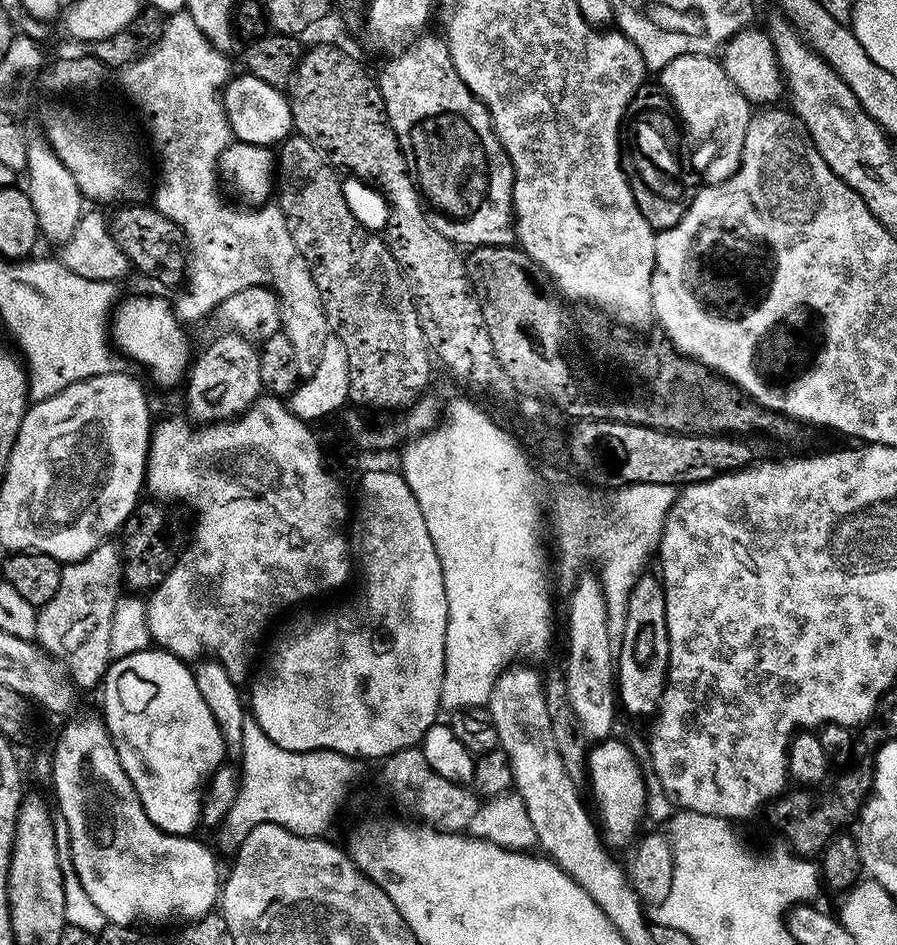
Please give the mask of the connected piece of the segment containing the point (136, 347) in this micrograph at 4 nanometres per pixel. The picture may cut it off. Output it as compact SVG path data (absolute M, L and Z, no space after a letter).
M132 296L123 300L115 305L110 317L111 343L129 361L141 364L154 383L164 388L174 387L179 380L181 383L190 368L190 352L188 356L188 336L180 329L182 321L173 305L160 296Z

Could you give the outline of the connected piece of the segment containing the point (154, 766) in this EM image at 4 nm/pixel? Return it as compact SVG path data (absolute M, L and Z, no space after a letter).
M163 650L152 651L135 652L129 656L113 659L112 663L109 664L108 673L105 674L102 681L102 689L104 688L104 712L102 711L102 719L108 728L108 733L114 742L114 746L118 750L118 758L122 762L122 770L126 770L130 782L146 810L146 818L150 818L150 822L154 822L154 826L158 826L164 832L169 832L175 836L192 836L195 833L195 828L201 827L202 824L200 818L202 789L212 773L221 767L226 760L224 739L218 730L218 722L214 722L214 714L210 714L210 706L206 706L206 701L202 699L202 694L198 694L198 686L196 685L193 669L185 661L176 657L173 652L165 652Z

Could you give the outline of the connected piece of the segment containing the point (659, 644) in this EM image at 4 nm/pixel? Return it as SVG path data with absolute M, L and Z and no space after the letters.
M650 572L641 573L628 591L622 634L616 646L614 676L621 709L632 716L651 717L660 704L667 676L669 658L668 631L665 626L665 598L663 585Z

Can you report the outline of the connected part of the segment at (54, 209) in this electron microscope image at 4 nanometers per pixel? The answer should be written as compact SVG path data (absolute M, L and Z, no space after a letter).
M43 139L32 140L28 146L28 167L26 169L26 191L34 206L34 214L38 220L41 237L49 240L53 246L64 244L74 234L74 226L78 226L80 217L86 211L86 201L78 190L78 184L66 170L66 166L54 154L54 150Z

